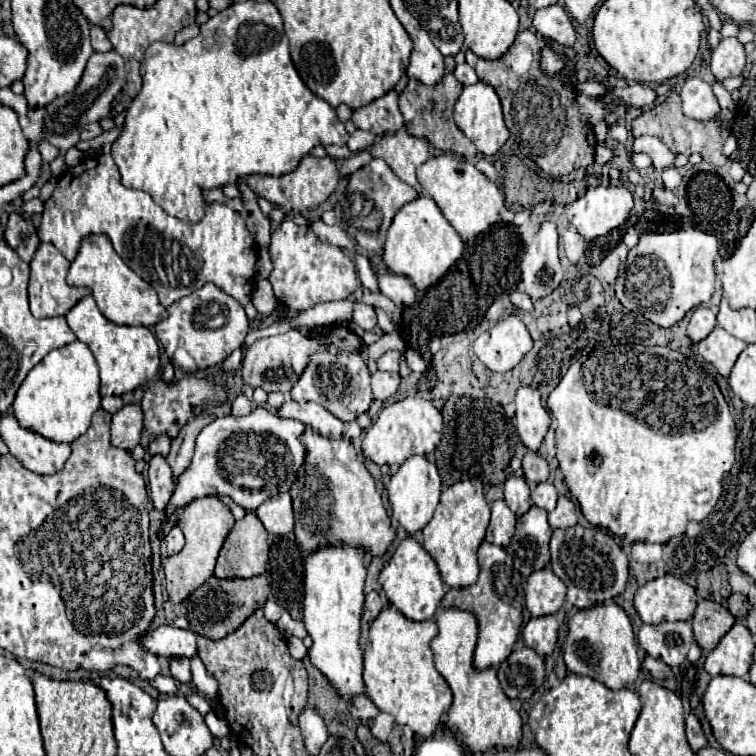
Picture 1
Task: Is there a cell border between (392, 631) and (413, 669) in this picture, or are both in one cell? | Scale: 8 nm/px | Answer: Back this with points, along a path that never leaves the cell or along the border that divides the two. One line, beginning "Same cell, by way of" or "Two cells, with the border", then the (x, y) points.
Same cell, by way of (399, 654)

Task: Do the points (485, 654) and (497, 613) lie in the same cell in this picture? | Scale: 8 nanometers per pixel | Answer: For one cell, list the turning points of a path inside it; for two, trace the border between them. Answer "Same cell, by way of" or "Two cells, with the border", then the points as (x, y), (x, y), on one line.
Same cell, by way of (496, 636)

